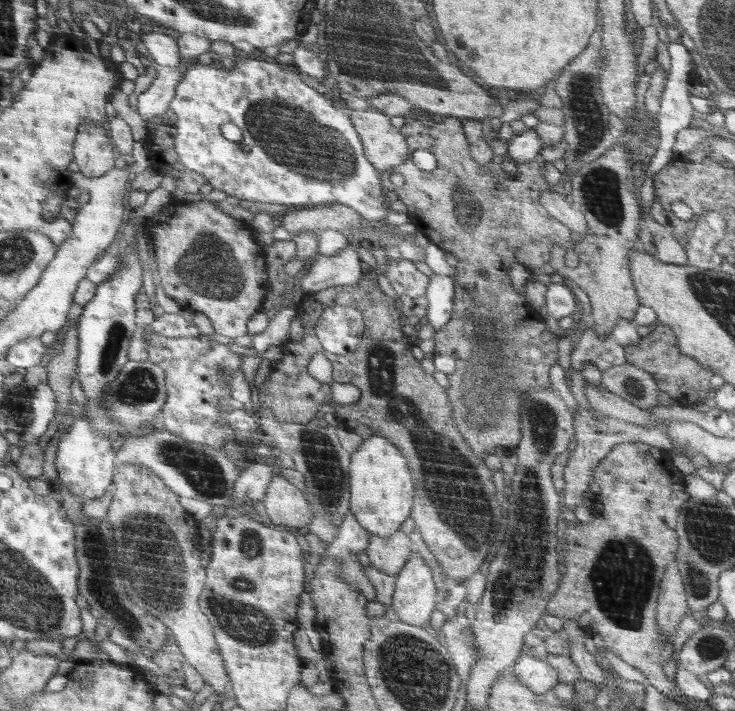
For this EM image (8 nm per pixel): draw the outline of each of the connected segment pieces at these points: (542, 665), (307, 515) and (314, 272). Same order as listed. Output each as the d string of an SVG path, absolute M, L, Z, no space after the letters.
M522 655L511 667L520 684L527 686L536 694L545 694L560 682L556 670L545 660Z
M280 474L270 481L262 500L272 526L285 525L299 529L309 527L312 522L312 511L302 491Z
M348 246L334 256L315 257L312 267L301 278L304 294L318 293L358 282L365 265L362 264L357 252L354 247Z

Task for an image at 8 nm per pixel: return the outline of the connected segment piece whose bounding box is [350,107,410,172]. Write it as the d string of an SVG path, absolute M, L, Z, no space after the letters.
M369 107L366 110L350 111L354 126L361 134L366 158L378 170L395 170L404 161L410 160L408 140L399 128L390 124L390 117Z

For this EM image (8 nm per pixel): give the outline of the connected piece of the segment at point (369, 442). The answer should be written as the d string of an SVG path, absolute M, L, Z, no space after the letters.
M375 434L364 438L358 450L354 452L354 466L349 466L354 474L354 517L358 524L369 534L380 538L393 536L408 518L412 507L412 496L416 496L416 487L412 486L408 459L389 439Z

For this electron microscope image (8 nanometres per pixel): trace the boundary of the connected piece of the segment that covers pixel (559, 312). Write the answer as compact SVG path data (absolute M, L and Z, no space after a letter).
M550 283L547 286L546 309L548 309L548 314L544 317L546 326L549 326L549 331L553 336L566 334L566 331L559 327L558 321L564 316L572 316L574 308L576 308L576 300L570 288L566 288L563 283Z

